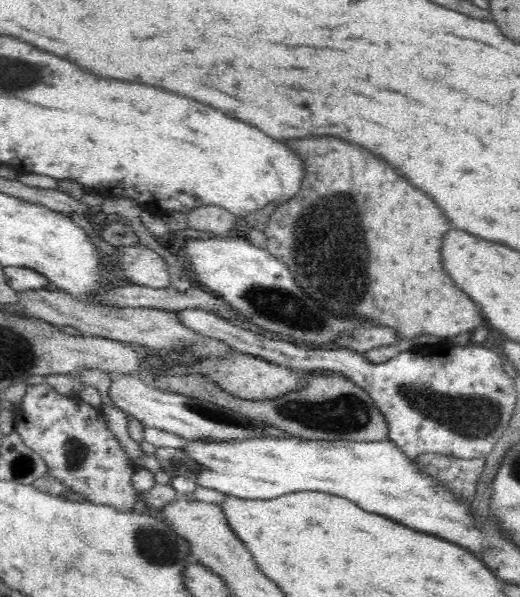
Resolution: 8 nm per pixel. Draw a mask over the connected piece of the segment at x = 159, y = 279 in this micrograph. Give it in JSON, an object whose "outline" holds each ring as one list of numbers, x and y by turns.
{"outline":[[145,246,119,247,116,250,121,271,130,283,152,289,170,287,167,262]]}

